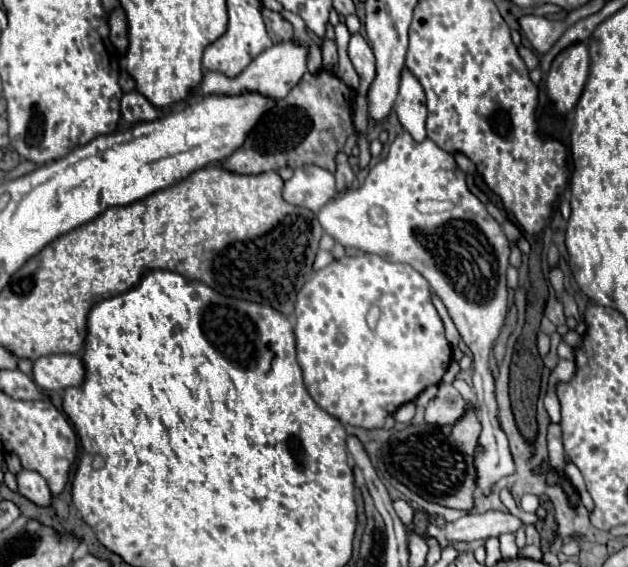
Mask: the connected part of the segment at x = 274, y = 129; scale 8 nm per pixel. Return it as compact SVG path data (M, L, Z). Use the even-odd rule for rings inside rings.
M321 69L317 75L305 73L303 81L291 89L283 101L263 113L247 141L219 165L239 175L257 175L263 171L279 171L281 167L299 167L305 163L335 171L335 155L343 149L345 139L353 135L351 107L355 91L337 75Z

